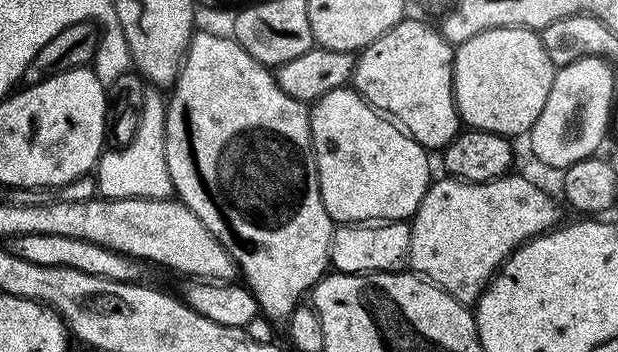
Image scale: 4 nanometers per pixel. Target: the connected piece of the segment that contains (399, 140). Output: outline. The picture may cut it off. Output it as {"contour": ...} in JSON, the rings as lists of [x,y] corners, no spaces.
{"contour":[[[351,87],[330,90],[311,105],[312,153],[316,156],[316,173],[322,194],[322,206],[337,225],[365,222],[407,221],[418,210],[428,185],[434,179],[428,165],[429,149],[408,135],[399,124],[383,112],[377,112]]]}

